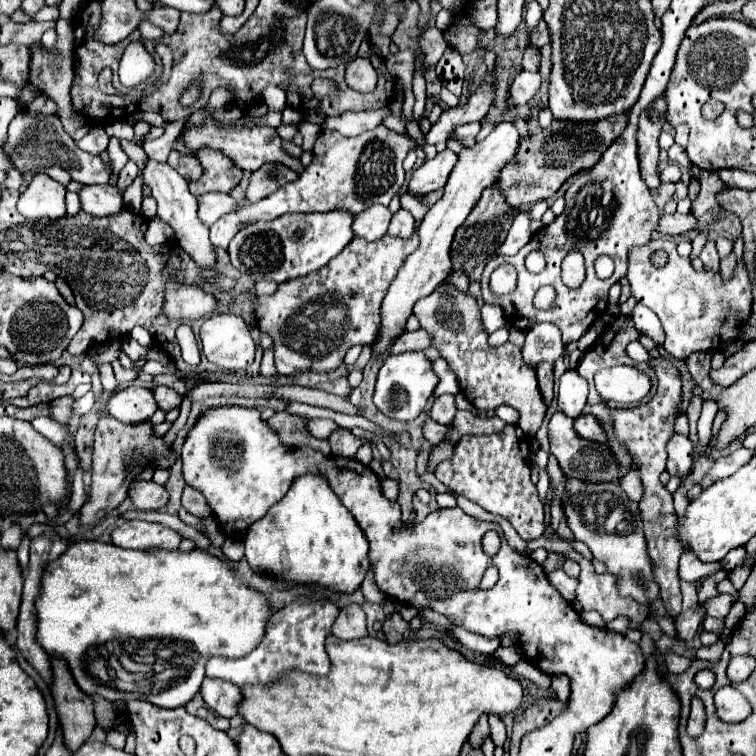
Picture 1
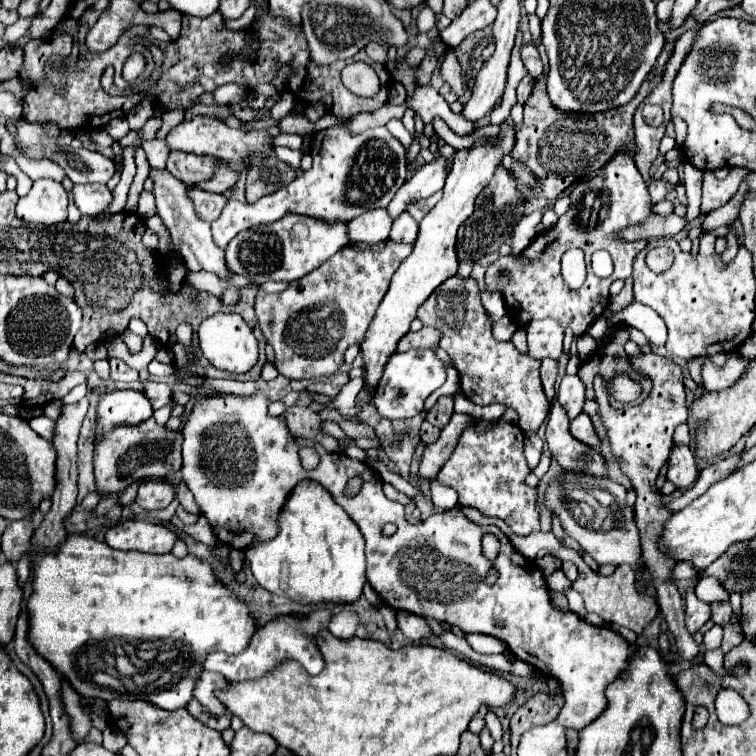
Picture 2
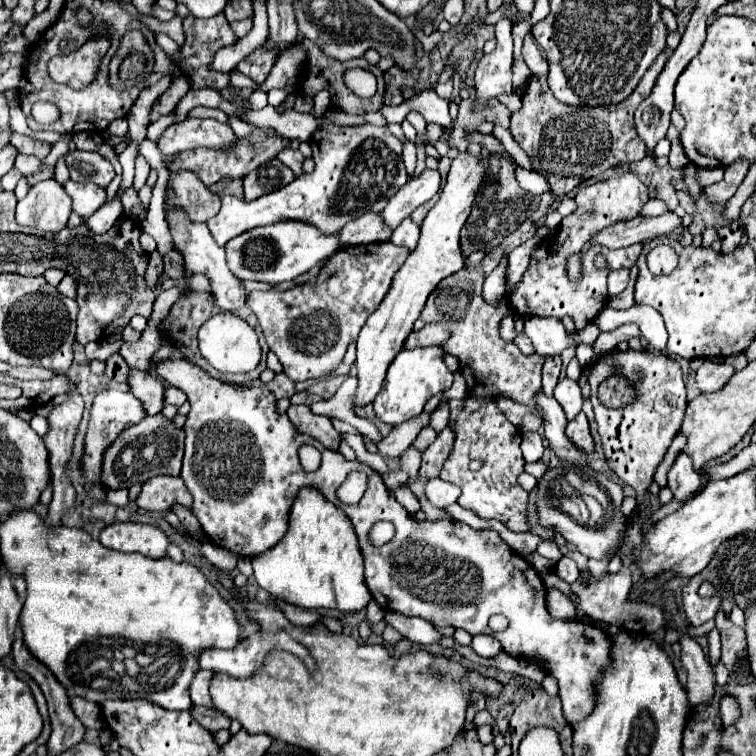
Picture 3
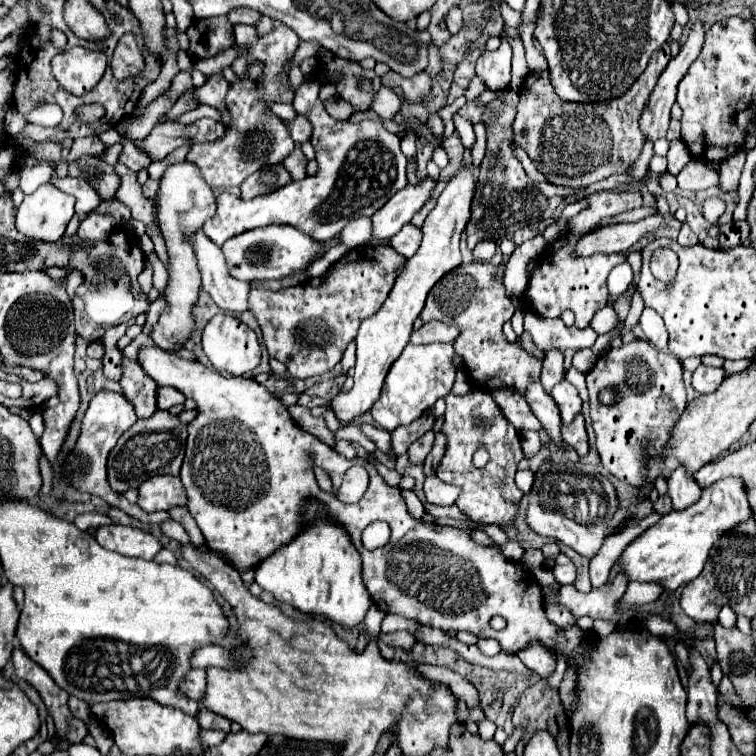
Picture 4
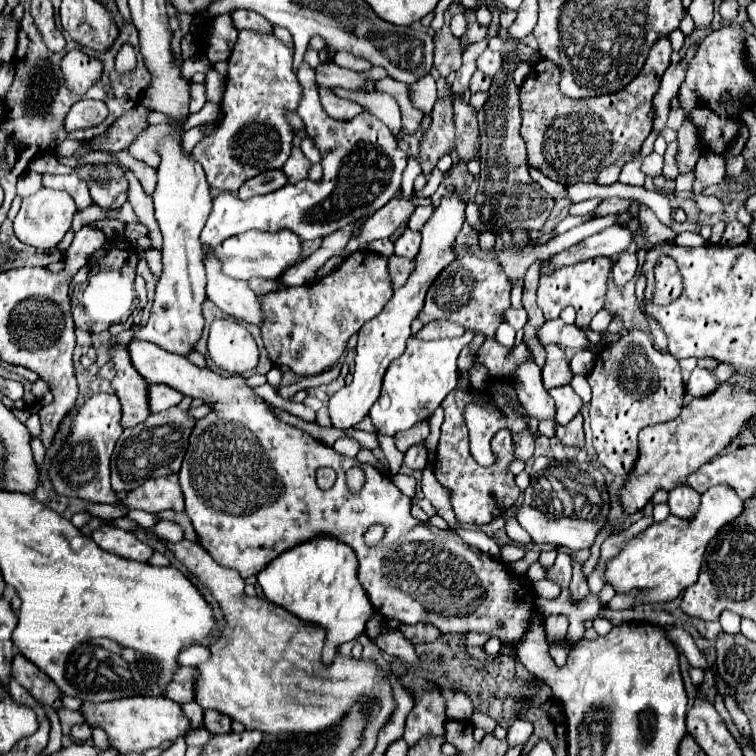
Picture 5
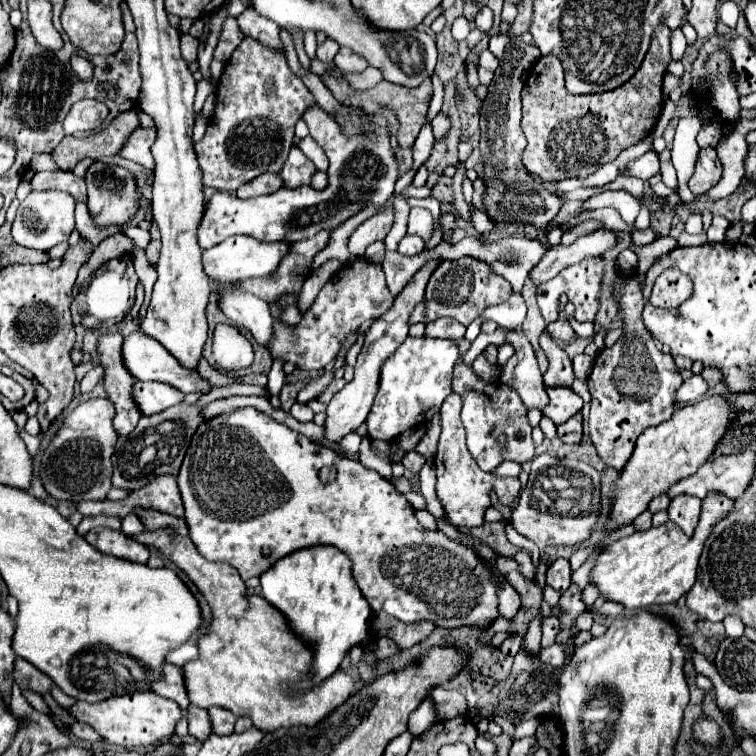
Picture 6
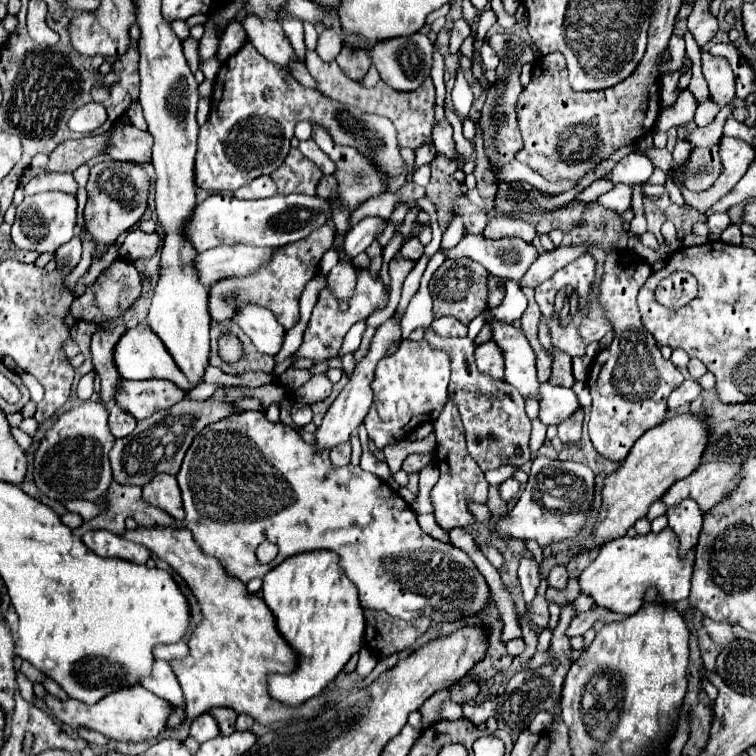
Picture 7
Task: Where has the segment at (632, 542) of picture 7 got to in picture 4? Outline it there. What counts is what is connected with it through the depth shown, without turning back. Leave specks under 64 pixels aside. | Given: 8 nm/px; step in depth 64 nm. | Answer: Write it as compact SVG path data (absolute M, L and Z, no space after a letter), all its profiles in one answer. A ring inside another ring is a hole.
M724 478L702 490L698 502L684 510L672 510L660 518L658 524L642 532L622 552L622 572L628 580L638 582L662 582L666 590L676 590L682 584L694 580L712 550L712 546L734 526L752 518L752 506L748 504L746 484L740 478Z

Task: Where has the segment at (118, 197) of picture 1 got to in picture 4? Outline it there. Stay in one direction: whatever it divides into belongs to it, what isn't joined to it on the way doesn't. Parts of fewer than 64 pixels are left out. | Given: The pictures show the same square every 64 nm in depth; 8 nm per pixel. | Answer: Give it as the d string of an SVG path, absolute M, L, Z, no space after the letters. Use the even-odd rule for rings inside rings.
M52 176L50 182L56 188L60 188L62 192L72 194L76 198L76 214L88 214L88 212L96 210L98 204L102 202L100 194L84 178L72 178L72 176L56 178L56 176Z

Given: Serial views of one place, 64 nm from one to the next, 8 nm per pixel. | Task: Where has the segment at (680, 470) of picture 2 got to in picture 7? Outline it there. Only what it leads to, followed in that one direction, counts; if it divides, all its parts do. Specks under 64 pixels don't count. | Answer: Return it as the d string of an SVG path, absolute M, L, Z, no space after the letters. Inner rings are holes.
M682 500L676 506L670 506L668 524L680 538L680 554L698 544L698 536L702 530L702 510L694 500Z

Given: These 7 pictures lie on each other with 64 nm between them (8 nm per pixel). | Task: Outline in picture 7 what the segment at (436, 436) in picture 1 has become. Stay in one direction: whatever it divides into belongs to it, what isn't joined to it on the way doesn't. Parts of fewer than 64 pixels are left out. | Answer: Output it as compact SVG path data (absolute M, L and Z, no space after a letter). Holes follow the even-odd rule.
M410 454L406 460L404 460L404 464L402 464L402 470L406 470L408 474L412 474L412 472L420 472L428 462L432 460L432 456L430 454Z

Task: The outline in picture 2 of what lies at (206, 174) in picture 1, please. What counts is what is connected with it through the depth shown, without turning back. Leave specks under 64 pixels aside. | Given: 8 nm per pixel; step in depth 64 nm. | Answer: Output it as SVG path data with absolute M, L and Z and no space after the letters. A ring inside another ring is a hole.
M216 166L214 168L214 176L206 182L200 182L196 184L194 188L200 188L200 190L208 190L208 192L226 192L230 190L234 184L238 182L238 172L230 170L230 168L224 168L224 166Z

